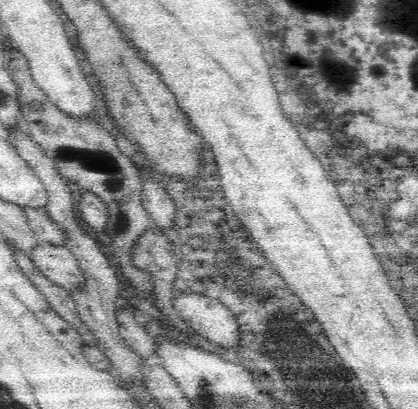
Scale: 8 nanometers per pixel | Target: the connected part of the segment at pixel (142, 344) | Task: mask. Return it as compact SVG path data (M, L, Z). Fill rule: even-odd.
M117 308L116 317L119 323L119 334L134 354L146 361L157 351L153 336L143 327L142 322L132 314Z

